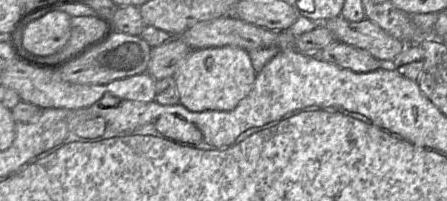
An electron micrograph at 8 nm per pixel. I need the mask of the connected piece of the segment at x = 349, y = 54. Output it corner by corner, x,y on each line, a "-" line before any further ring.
338,41
327,46
318,57
325,62
356,73
372,72
388,66
383,65
367,51

